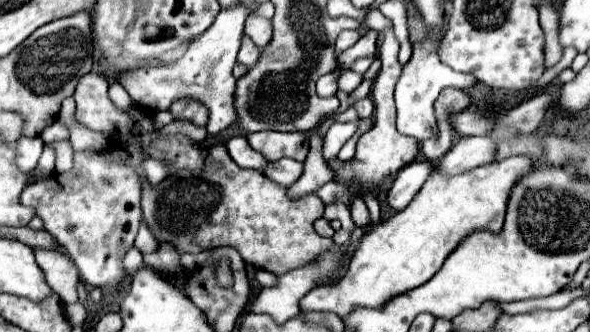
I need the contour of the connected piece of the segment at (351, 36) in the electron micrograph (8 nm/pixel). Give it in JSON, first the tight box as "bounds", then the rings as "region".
{"bounds":[337,29,361,55],"region":[[[357,29],[357,31],[343,31],[339,37],[337,37],[337,55],[341,55],[345,49],[349,49],[355,41],[357,41],[357,37],[361,37],[361,29]]]}

